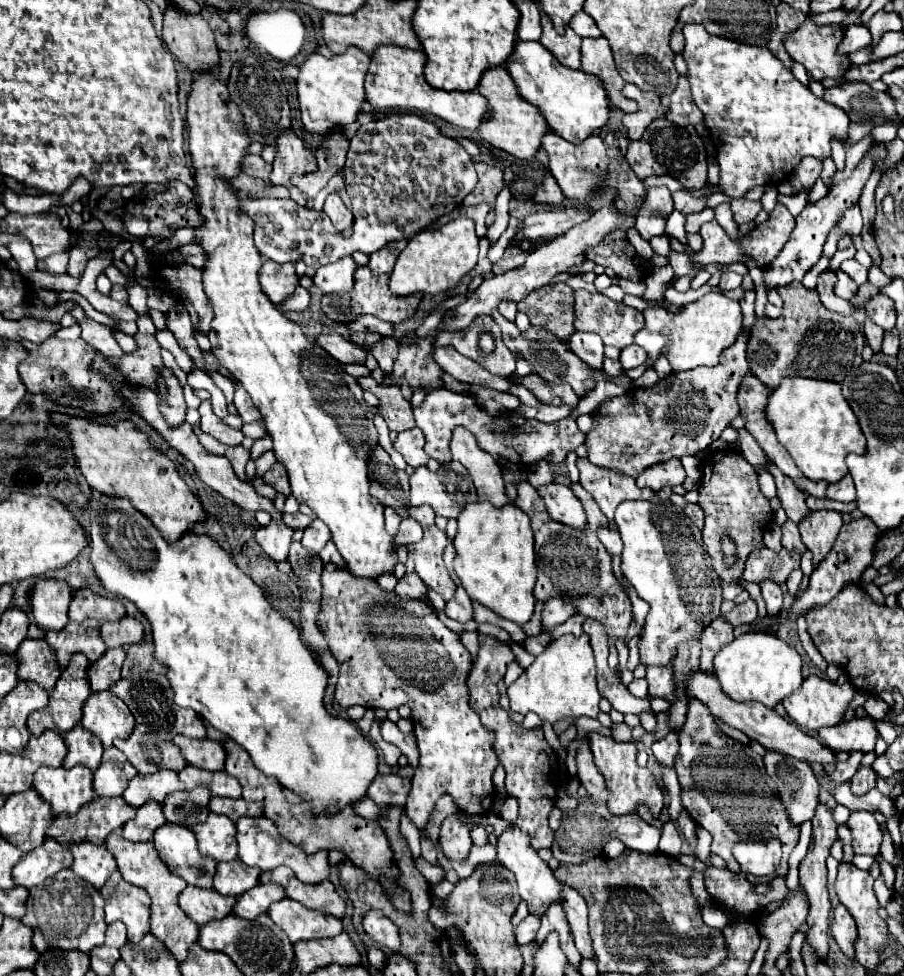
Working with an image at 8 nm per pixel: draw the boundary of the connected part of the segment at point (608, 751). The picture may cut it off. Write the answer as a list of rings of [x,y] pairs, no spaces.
[[[589,733],[587,741],[589,741],[589,747],[595,755],[595,763],[597,763],[599,771],[605,775],[605,779],[609,783],[609,789],[611,789],[607,809],[613,815],[625,815],[625,813],[633,813],[635,803],[641,801],[641,803],[649,805],[651,813],[657,817],[661,813],[661,809],[665,807],[663,789],[659,787],[655,775],[647,767],[637,765],[637,745],[635,745],[635,741],[615,741],[611,735],[599,735],[599,733]]]

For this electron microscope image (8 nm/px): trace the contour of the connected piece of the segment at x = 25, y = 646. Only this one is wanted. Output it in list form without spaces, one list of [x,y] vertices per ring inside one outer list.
[[[25,639],[17,649],[15,659],[19,663],[19,679],[33,681],[41,685],[47,693],[53,691],[61,673],[55,663],[53,649],[49,649],[43,639]]]

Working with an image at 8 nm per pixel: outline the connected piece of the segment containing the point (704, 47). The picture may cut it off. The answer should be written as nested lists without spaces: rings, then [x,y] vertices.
[[[687,23],[683,27],[683,37],[683,59],[689,67],[687,79],[691,83],[693,103],[705,115],[705,125],[713,135],[713,143],[717,147],[717,163],[721,167],[719,187],[725,195],[743,197],[755,185],[777,185],[797,167],[803,157],[829,157],[829,141],[833,137],[845,141],[849,125],[849,117],[845,115],[845,111],[827,103],[825,99],[815,97],[811,89],[799,83],[767,47],[743,45],[725,37],[711,35],[697,23]]]

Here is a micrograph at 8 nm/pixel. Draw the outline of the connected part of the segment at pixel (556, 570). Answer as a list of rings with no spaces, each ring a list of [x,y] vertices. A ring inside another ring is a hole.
[[[527,481],[517,483],[517,493],[519,495],[515,505],[521,507],[531,517],[531,525],[535,533],[535,553],[537,553],[535,599],[545,601],[549,597],[559,597],[561,601],[571,603],[575,611],[581,613],[583,617],[591,617],[603,623],[609,635],[609,667],[615,669],[619,665],[615,641],[627,637],[627,629],[633,615],[631,615],[629,597],[611,571],[611,555],[607,553],[607,549],[597,537],[597,531],[601,527],[609,527],[607,517],[597,507],[597,515],[589,517],[585,529],[573,529],[553,521],[547,515],[543,499],[535,491],[535,487],[529,485]]]

